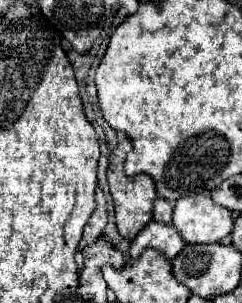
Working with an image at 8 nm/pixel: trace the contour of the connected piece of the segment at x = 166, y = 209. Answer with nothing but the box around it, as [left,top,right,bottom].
[154,199,172,225]

